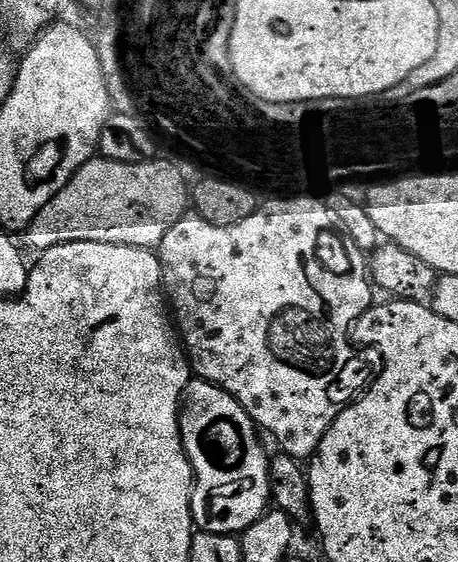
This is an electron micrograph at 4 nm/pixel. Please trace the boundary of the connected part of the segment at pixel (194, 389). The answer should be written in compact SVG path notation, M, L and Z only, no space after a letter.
M189 381L180 403L180 439L192 462L192 520L197 531L239 536L246 528L250 528L250 524L268 513L272 502L270 454L264 451L259 437L261 435L256 423L234 396L230 396L221 386L215 386L212 382Z

